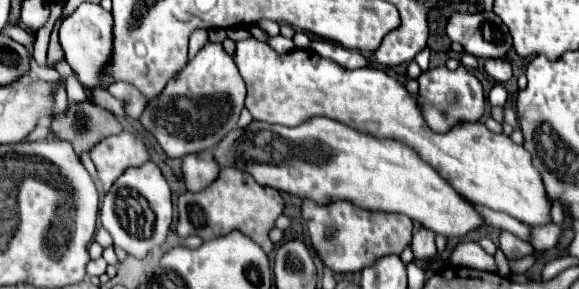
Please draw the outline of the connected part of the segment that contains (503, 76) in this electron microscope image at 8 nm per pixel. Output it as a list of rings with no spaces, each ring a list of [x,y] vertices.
[[[486,60],[486,72],[496,80],[496,82],[508,82],[512,78],[512,66],[504,60]]]

